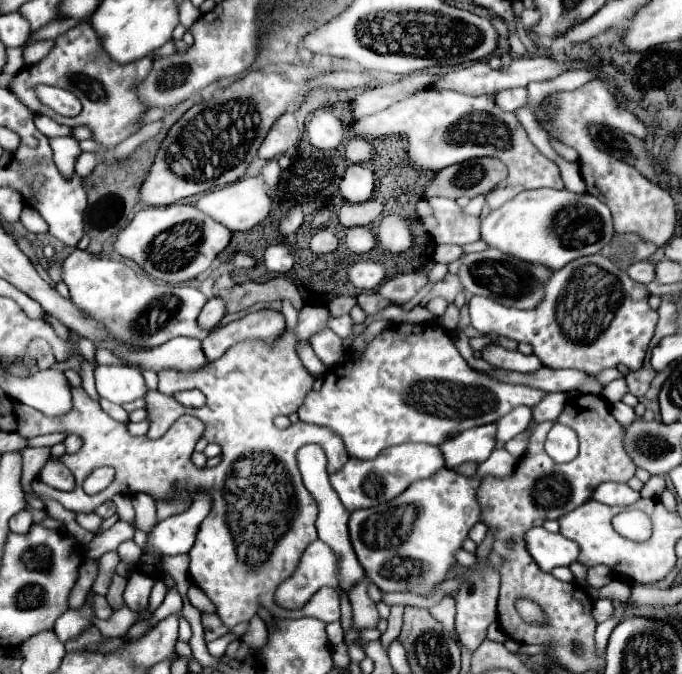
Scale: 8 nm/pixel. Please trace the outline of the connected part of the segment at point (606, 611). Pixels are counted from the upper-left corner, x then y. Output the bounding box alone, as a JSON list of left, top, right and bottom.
[593,599,615,623]

